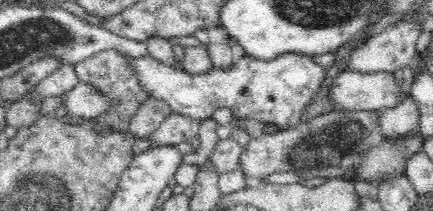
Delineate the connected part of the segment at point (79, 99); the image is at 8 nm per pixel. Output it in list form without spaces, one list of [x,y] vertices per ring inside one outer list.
[[[79,82],[69,92],[64,92],[61,95],[61,102],[70,116],[78,116],[86,120],[105,114],[111,106],[111,101],[108,101],[92,85],[83,82]]]

